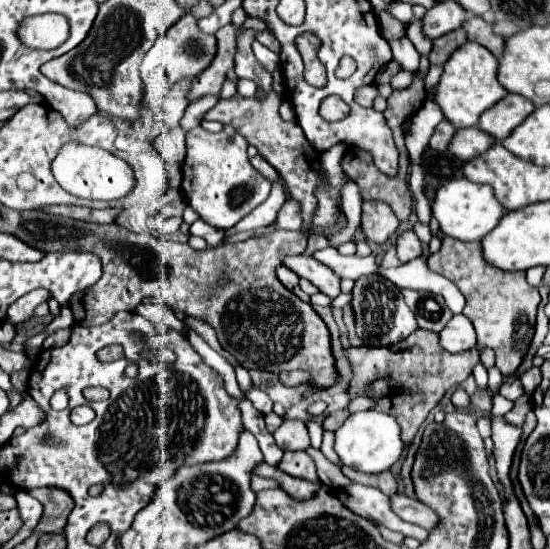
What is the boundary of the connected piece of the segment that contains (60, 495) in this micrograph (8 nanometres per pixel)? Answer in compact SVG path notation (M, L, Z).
M39 487L39 489L31 489L29 493L35 499L39 499L45 507L41 523L37 525L37 531L41 531L41 533L63 533L67 517L75 505L73 497L59 487Z

